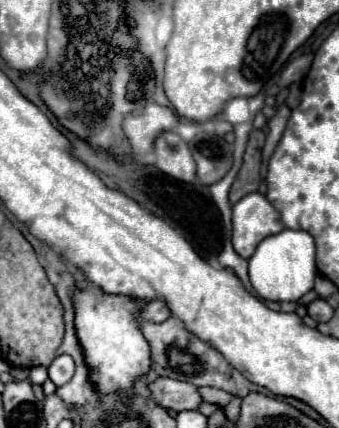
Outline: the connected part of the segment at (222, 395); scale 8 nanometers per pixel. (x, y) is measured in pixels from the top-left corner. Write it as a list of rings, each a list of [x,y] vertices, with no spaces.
[[[199,388],[199,392],[205,402],[219,404],[219,406],[227,406],[233,400],[233,394],[225,392],[225,390],[217,390],[217,388]]]

